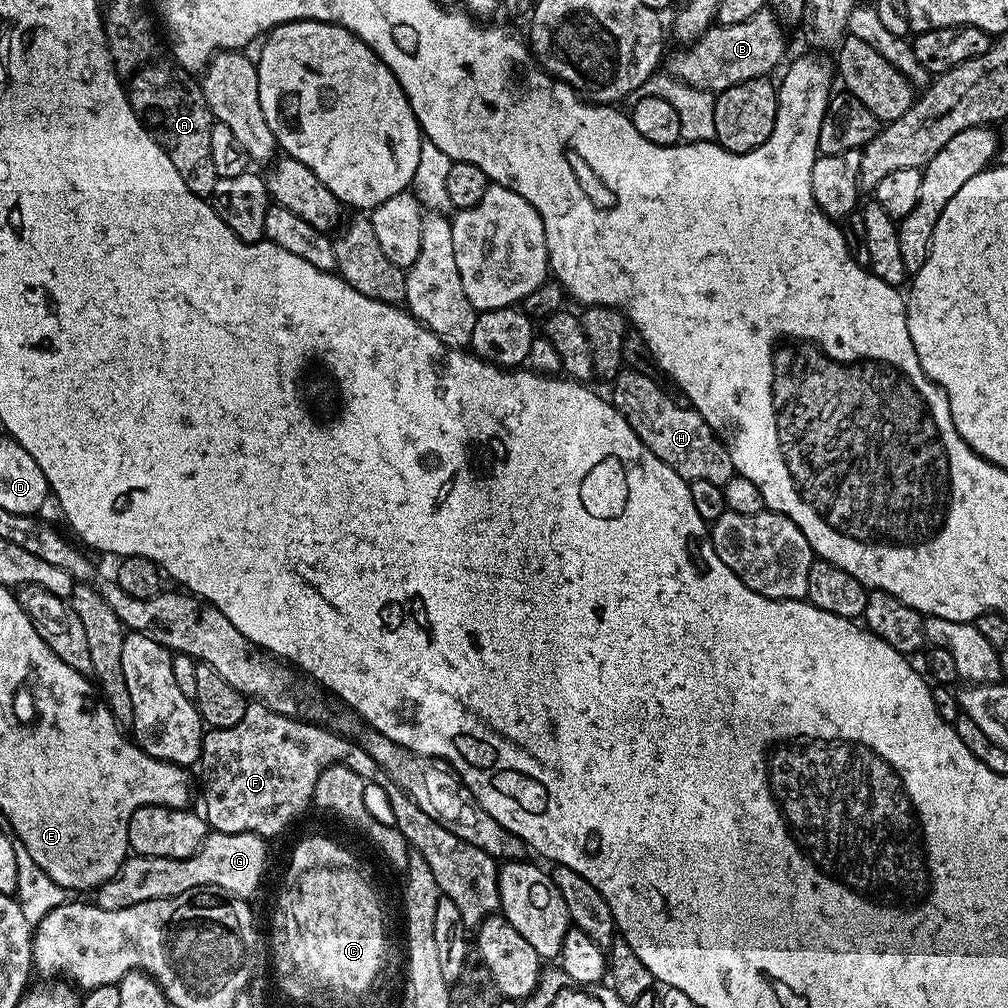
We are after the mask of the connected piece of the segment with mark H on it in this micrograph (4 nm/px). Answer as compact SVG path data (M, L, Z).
M621 370L610 384L612 404L622 414L622 418L626 418L640 441L682 479L689 482L701 479L723 486L734 475L732 459L726 446L705 422L702 414L698 414L691 406L679 408L656 382L653 377L641 372Z

